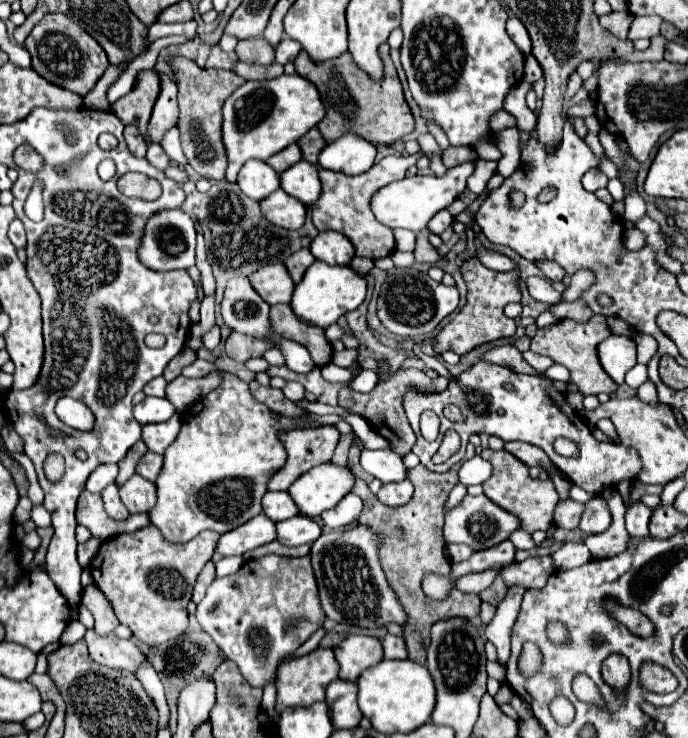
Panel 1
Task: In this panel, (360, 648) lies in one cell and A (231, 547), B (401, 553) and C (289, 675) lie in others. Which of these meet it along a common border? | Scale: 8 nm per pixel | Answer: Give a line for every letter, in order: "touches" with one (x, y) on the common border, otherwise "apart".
A: apart
B: apart
C: touches (337, 662)

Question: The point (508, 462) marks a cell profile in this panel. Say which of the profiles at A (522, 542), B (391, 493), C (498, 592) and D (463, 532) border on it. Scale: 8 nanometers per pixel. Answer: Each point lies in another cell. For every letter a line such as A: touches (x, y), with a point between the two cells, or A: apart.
A: touches (524, 530)
B: apart
C: apart
D: touches (502, 508)

